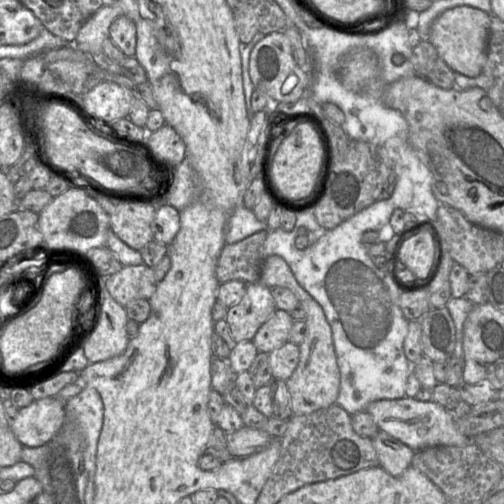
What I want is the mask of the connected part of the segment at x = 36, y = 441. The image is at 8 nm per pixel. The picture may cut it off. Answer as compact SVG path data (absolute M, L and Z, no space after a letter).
M46 397L21 407L10 429L22 446L38 447L50 442L65 425L64 402Z

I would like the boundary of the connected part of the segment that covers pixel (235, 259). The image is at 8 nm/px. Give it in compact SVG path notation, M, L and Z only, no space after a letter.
M259 231L237 243L225 244L216 265L218 282L240 280L250 284L259 281L263 263L260 247L266 235L266 231Z

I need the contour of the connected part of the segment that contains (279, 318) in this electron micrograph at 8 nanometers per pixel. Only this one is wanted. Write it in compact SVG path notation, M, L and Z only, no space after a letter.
M277 309L252 339L258 353L270 353L287 343L293 323L294 319L287 311Z

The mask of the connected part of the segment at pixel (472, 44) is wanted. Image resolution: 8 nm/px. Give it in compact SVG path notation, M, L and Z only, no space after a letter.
M462 5L444 11L434 20L428 40L454 72L467 77L476 77L482 73L486 62L489 30L489 14L480 9Z

